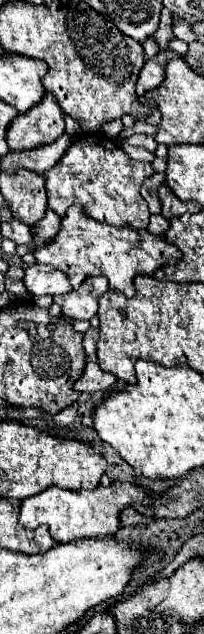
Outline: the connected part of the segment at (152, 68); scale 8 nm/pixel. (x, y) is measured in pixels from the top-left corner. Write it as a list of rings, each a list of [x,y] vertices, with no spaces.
[[[162,50],[158,52],[154,58],[146,60],[142,72],[140,72],[140,78],[138,78],[138,84],[136,84],[136,92],[138,96],[144,96],[144,92],[148,90],[154,90],[162,80],[164,80],[164,66],[168,60],[172,58],[182,58],[180,54],[176,52],[170,52],[170,50]]]

